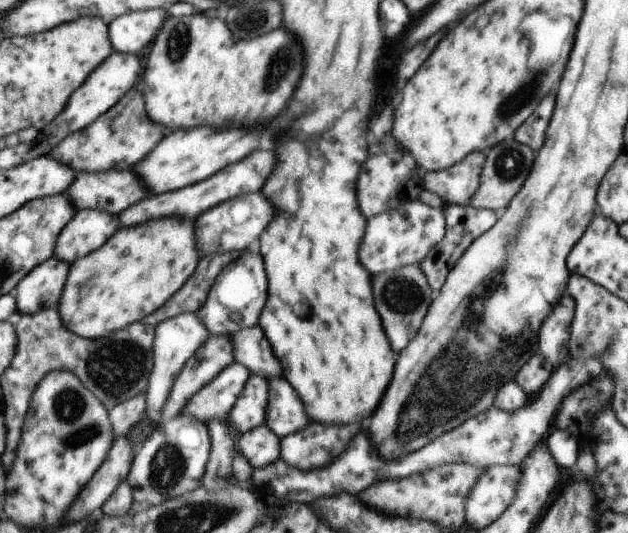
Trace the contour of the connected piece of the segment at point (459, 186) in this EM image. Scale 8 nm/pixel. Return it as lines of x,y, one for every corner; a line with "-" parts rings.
475,152
469,154
465,160
455,163
450,169
422,173
424,186
442,198
445,205
471,207
468,203
479,188
485,159
485,154

